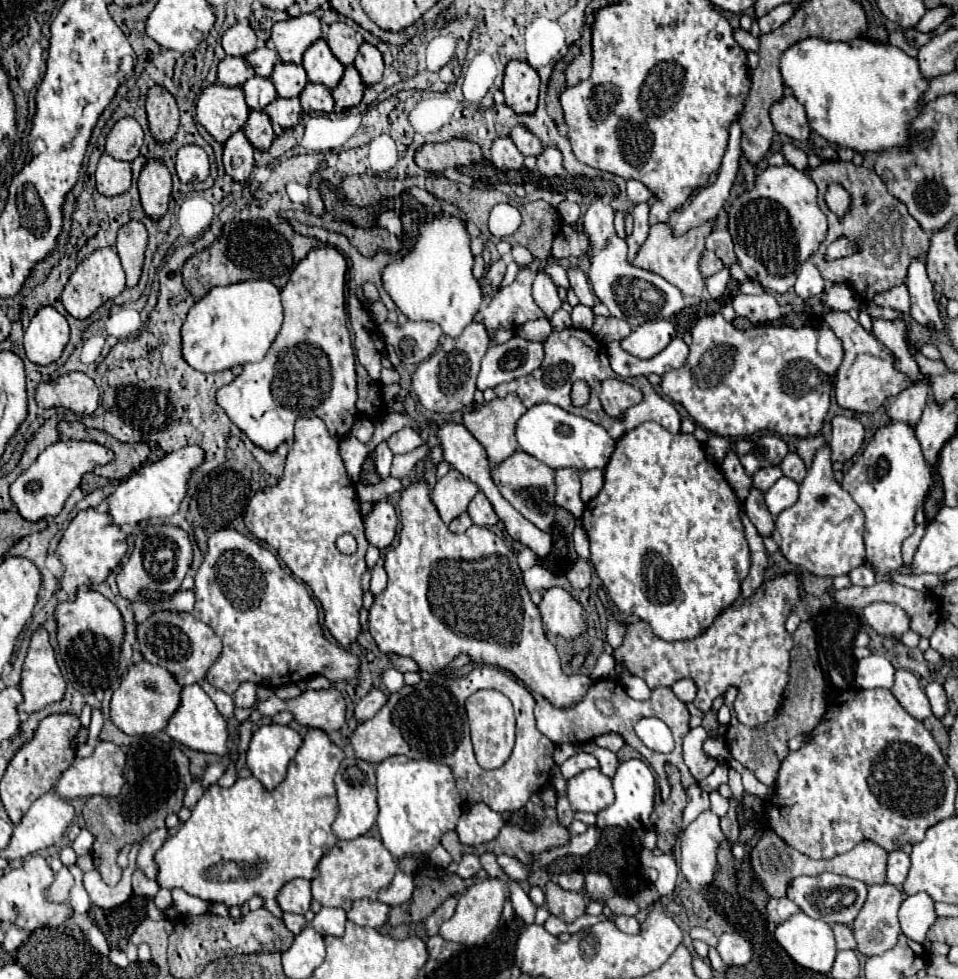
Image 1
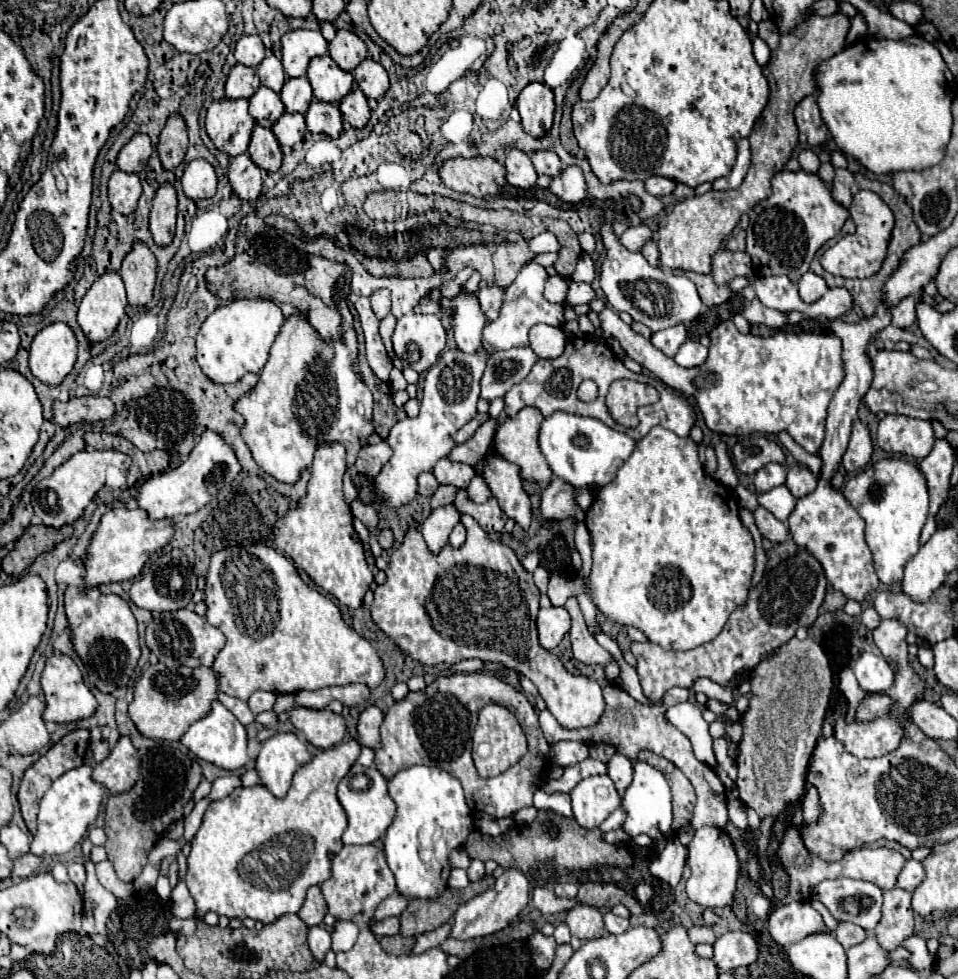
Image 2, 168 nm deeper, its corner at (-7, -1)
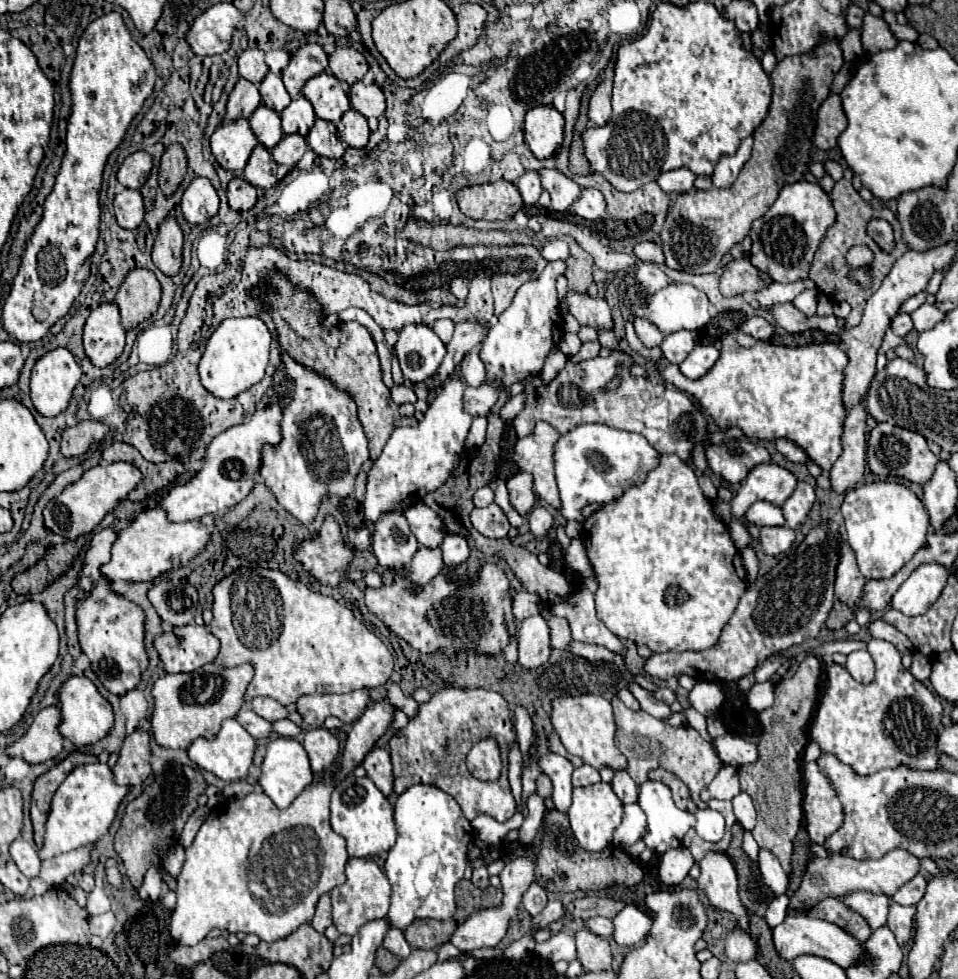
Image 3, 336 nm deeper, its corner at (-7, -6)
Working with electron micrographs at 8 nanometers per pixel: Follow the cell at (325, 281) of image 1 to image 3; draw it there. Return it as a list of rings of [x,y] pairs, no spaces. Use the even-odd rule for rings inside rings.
[[[286,351],[280,355],[282,367],[284,367],[284,379],[280,387],[286,389],[286,393],[278,395],[278,401],[282,403],[282,439],[278,447],[262,447],[262,463],[260,463],[260,477],[268,485],[268,489],[274,493],[278,503],[290,511],[298,521],[310,523],[318,511],[320,499],[324,495],[340,495],[348,497],[354,491],[354,479],[358,471],[362,469],[362,463],[370,457],[368,455],[368,437],[364,433],[364,427],[356,413],[356,403],[352,395],[346,395],[346,391],[338,391],[330,379],[324,375],[318,375],[316,371],[310,371],[308,367],[302,367],[296,359],[290,359]]]

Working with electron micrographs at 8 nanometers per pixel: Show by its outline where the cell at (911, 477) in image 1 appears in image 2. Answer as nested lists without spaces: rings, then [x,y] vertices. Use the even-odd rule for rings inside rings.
[[[902,458],[880,460],[848,480],[842,494],[866,522],[864,536],[880,582],[900,584],[906,562],[920,548],[920,532],[928,516],[928,490],[922,472]]]

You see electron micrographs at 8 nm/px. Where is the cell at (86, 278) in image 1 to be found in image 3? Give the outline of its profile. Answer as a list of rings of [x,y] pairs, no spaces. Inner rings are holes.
[[[98,305],[94,311],[90,311],[84,323],[84,351],[88,359],[98,367],[106,367],[116,361],[124,349],[124,333],[118,305]]]

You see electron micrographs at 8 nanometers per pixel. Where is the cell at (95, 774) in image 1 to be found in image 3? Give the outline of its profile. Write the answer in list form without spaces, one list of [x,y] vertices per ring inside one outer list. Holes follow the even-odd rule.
[[[134,731],[124,739],[118,763],[112,767],[114,781],[126,787],[136,787],[150,775],[150,737],[146,731]]]

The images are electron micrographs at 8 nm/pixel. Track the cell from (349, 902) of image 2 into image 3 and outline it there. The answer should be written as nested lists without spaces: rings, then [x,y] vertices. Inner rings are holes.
[[[350,857],[346,863],[346,883],[340,887],[334,887],[330,891],[332,897],[332,917],[334,925],[342,935],[356,935],[358,929],[372,921],[388,915],[390,907],[390,881],[386,879],[386,873],[376,865],[374,859],[364,857]]]

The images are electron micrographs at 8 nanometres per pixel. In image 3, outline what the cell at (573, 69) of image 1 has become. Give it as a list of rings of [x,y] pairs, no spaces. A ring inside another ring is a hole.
[[[612,61],[604,69],[604,79],[596,85],[592,97],[590,97],[590,109],[588,117],[592,125],[606,125],[612,113],[610,107],[610,95],[612,95]]]

